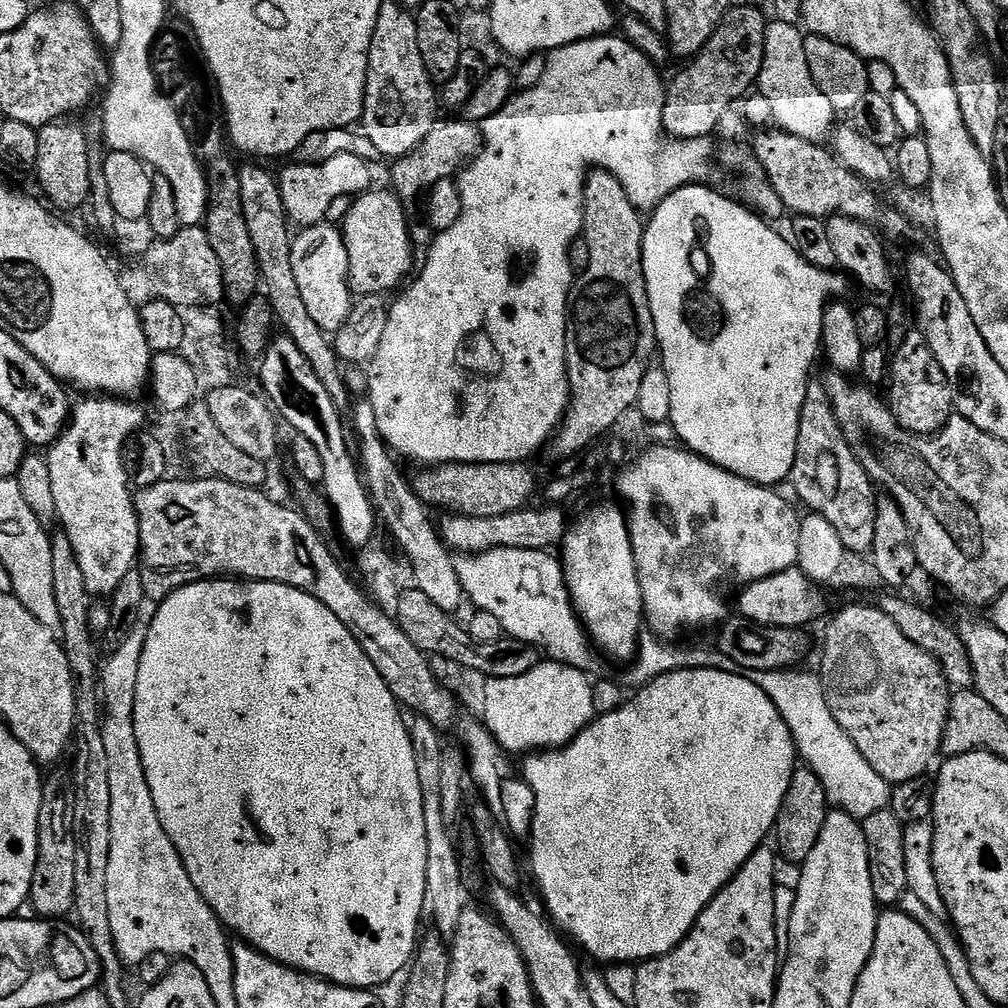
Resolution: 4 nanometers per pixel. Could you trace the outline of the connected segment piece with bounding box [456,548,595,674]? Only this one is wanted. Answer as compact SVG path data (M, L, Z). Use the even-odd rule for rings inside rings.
M490 548L475 554L461 555L456 560L456 573L465 593L480 592L480 588L492 588L492 596L496 596L496 585L500 583L500 604L488 604L483 611L498 619L503 633L509 639L526 642L542 651L553 663L569 665L588 674L594 666L595 651L572 605L568 583L564 581L563 563L557 557L555 560L552 554L548 550L539 552L529 548Z

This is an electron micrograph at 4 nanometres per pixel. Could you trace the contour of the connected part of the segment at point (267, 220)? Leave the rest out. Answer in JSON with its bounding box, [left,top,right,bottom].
[239,162,344,398]

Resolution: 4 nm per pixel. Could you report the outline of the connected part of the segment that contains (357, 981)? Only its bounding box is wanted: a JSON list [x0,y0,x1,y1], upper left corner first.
[133,578,426,990]

